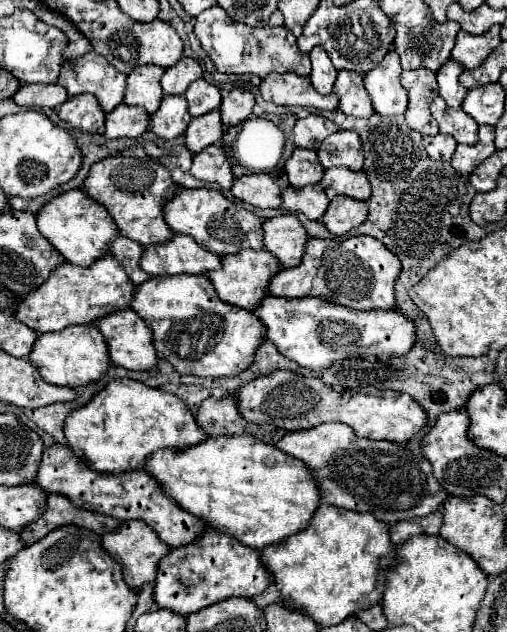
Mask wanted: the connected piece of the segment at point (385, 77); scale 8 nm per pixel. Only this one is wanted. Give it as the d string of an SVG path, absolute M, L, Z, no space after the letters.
M391 50L377 68L365 74L363 82L377 114L397 116L407 110L407 90L399 82L401 72L397 52Z

